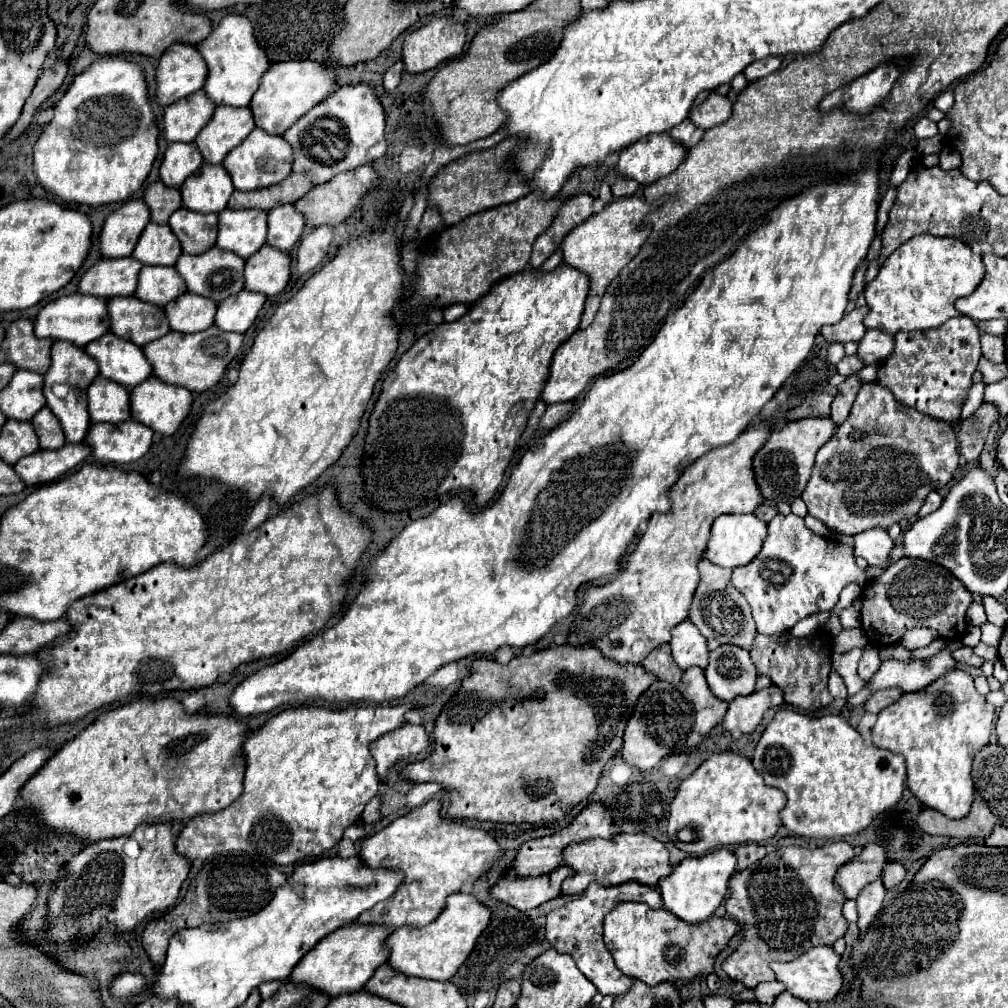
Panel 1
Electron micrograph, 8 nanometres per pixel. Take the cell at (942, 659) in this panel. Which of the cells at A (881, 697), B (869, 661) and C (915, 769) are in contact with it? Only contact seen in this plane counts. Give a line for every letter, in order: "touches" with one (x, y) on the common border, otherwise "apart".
A: touches (883, 689)
B: touches (876, 671)
C: touches (932, 681)

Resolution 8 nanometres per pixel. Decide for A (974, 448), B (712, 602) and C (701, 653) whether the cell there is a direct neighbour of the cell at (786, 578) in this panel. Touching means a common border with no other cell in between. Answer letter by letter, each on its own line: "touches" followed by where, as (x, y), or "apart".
A: apart
B: touches (744, 598)
C: apart

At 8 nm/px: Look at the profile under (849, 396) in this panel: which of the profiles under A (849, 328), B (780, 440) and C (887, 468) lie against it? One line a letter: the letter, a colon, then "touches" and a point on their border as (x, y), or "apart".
A: apart
B: touches (833, 420)
C: touches (852, 405)

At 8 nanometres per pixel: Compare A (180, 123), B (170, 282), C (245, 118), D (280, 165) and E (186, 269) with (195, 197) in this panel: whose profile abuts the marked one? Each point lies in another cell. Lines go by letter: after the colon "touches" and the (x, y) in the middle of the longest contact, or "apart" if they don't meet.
A: apart
B: apart
C: touches (213, 164)
D: touches (229, 175)
E: apart

